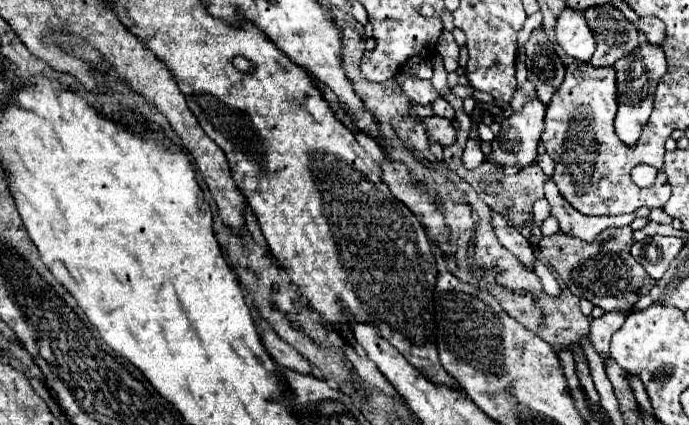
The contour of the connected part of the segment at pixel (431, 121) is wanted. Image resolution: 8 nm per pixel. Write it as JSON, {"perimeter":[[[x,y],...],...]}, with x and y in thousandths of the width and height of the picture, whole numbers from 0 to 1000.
{"perimeter":[[[618,273],[615,278],[615,296],[618,311],[624,315],[624,325],[642,344],[659,339],[662,329],[662,301],[656,296],[656,287],[650,278],[639,278],[639,273]]]}

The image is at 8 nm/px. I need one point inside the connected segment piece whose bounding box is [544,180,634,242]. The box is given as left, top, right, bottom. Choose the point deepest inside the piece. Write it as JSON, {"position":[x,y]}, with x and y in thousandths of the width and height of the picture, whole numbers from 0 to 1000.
{"position":[832,525]}

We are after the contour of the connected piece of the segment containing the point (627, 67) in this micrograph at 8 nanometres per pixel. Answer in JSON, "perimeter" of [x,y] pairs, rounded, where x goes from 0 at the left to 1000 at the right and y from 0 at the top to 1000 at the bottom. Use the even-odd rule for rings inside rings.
{"perimeter":[[[940,99],[929,104],[911,136],[903,136],[900,146],[891,151],[894,160],[894,226],[897,226],[897,264],[891,278],[891,301],[897,325],[917,344],[929,325],[932,296],[940,287],[946,259],[949,259],[949,216],[964,179],[964,122],[955,108],[946,108]]]}

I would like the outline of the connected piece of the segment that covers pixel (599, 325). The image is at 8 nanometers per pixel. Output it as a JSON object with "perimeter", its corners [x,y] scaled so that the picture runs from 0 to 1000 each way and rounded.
{"perimeter":[[[880,734],[856,762],[856,800],[877,852],[885,842],[885,795],[894,776],[900,776],[906,753],[909,744],[900,734]]]}

